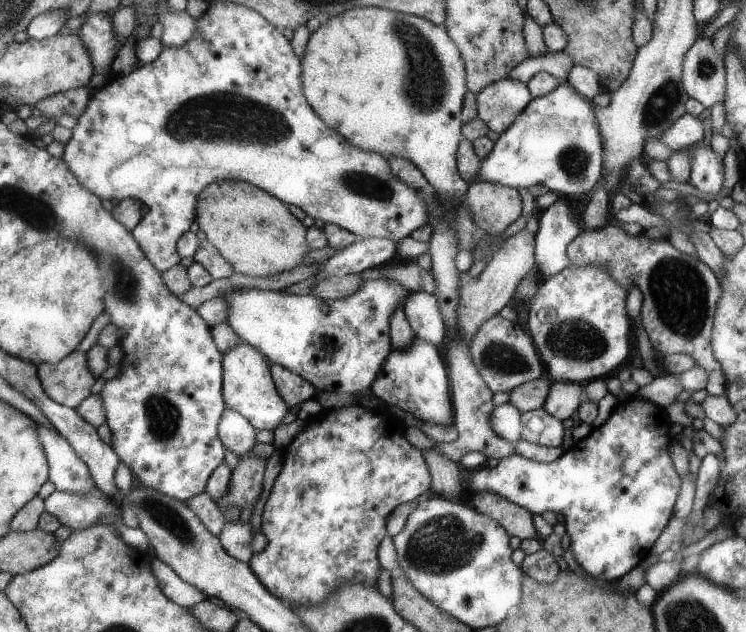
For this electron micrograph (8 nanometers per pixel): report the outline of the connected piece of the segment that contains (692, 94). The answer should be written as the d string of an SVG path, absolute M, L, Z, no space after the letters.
M698 37L691 48L684 54L682 60L681 84L689 98L698 100L704 108L710 108L713 104L724 101L726 70L722 56L715 52L707 37Z

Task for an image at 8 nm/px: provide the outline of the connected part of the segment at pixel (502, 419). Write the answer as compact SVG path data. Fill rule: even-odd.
M505 402L496 405L490 412L490 430L499 438L510 443L516 443L520 438L522 424L520 414L522 412L511 403Z

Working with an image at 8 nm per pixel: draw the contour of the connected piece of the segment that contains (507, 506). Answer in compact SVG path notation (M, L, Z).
M491 491L473 493L471 506L479 513L498 522L513 538L536 538L530 511L501 498Z

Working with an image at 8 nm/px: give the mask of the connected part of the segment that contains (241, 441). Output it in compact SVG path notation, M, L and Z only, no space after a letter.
M225 409L218 422L218 437L222 445L240 457L251 450L255 441L256 430L241 414Z

